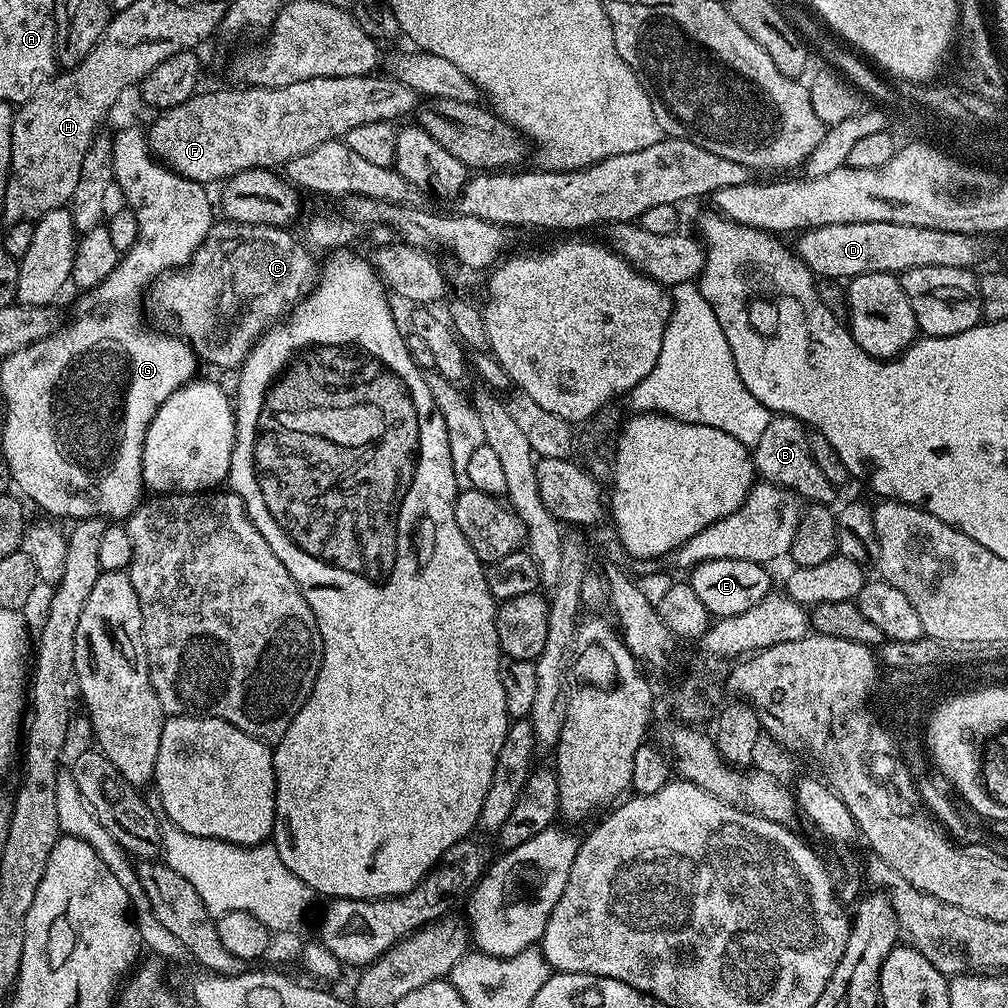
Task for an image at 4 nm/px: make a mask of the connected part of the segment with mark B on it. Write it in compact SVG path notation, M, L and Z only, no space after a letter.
M783 414L773 415L770 426L766 426L751 453L754 472L761 481L796 493L801 501L828 506L833 503L831 500L835 498L838 488L830 482L830 478L826 478L826 474L822 474L818 462L814 462L808 434L809 429L802 421Z

